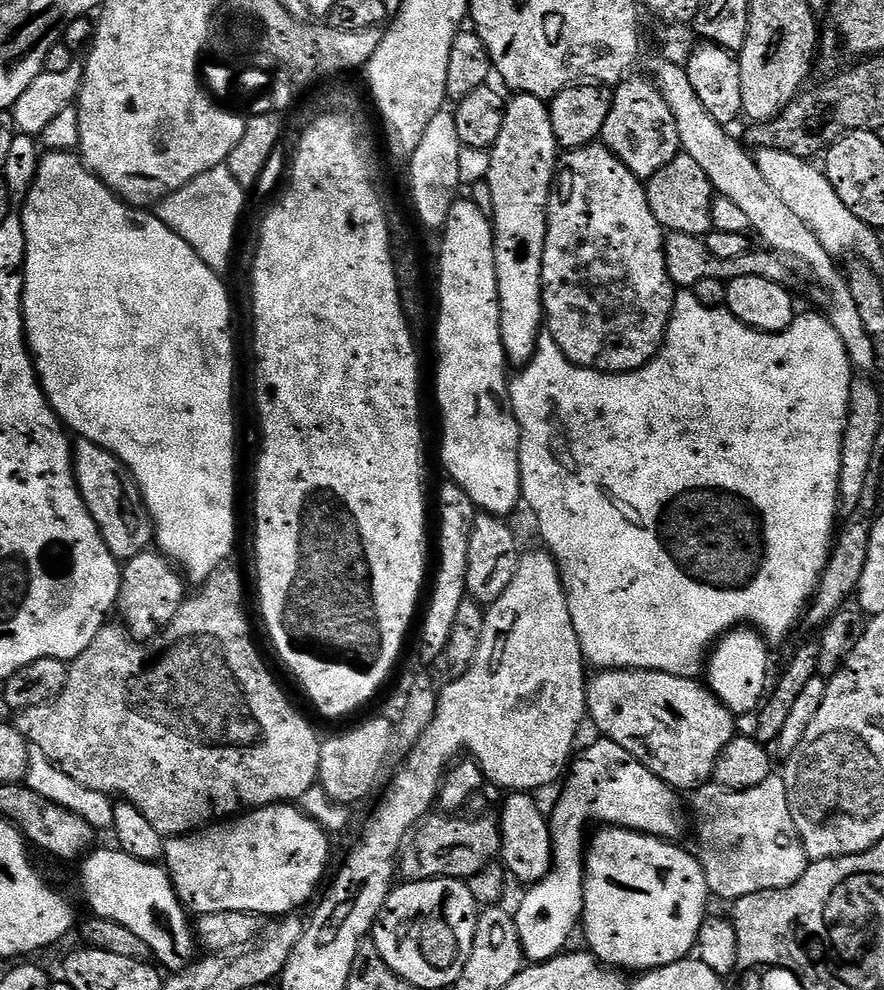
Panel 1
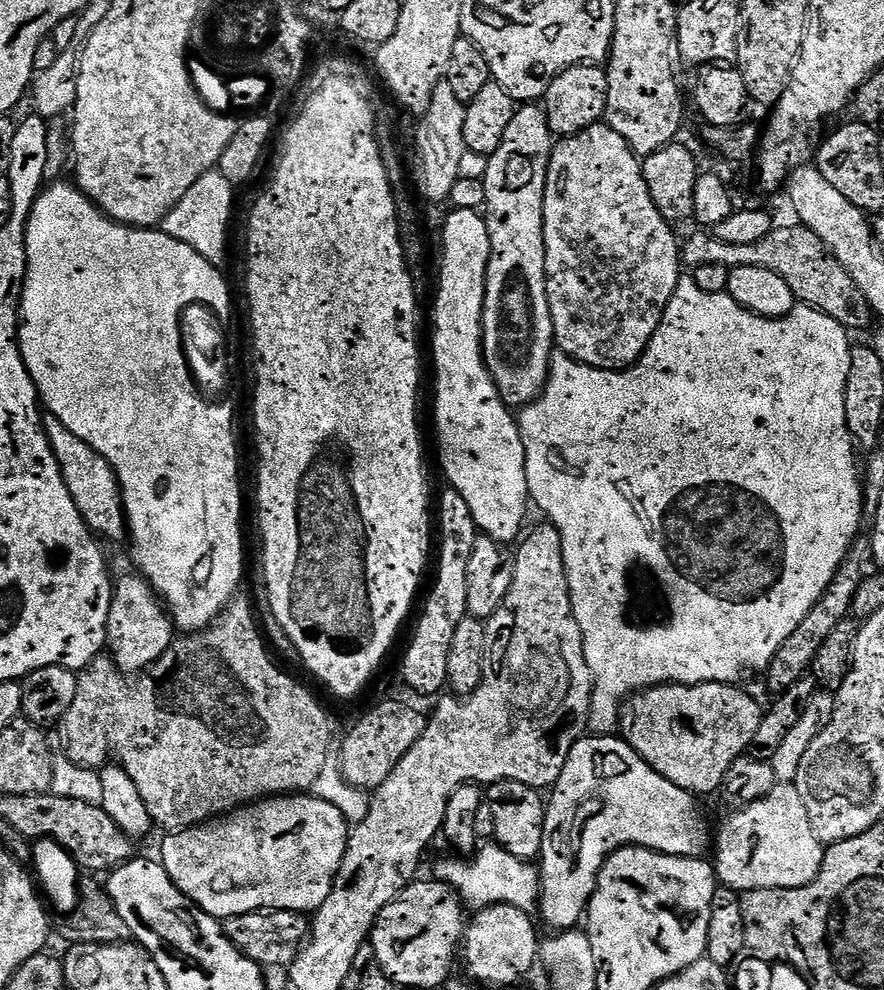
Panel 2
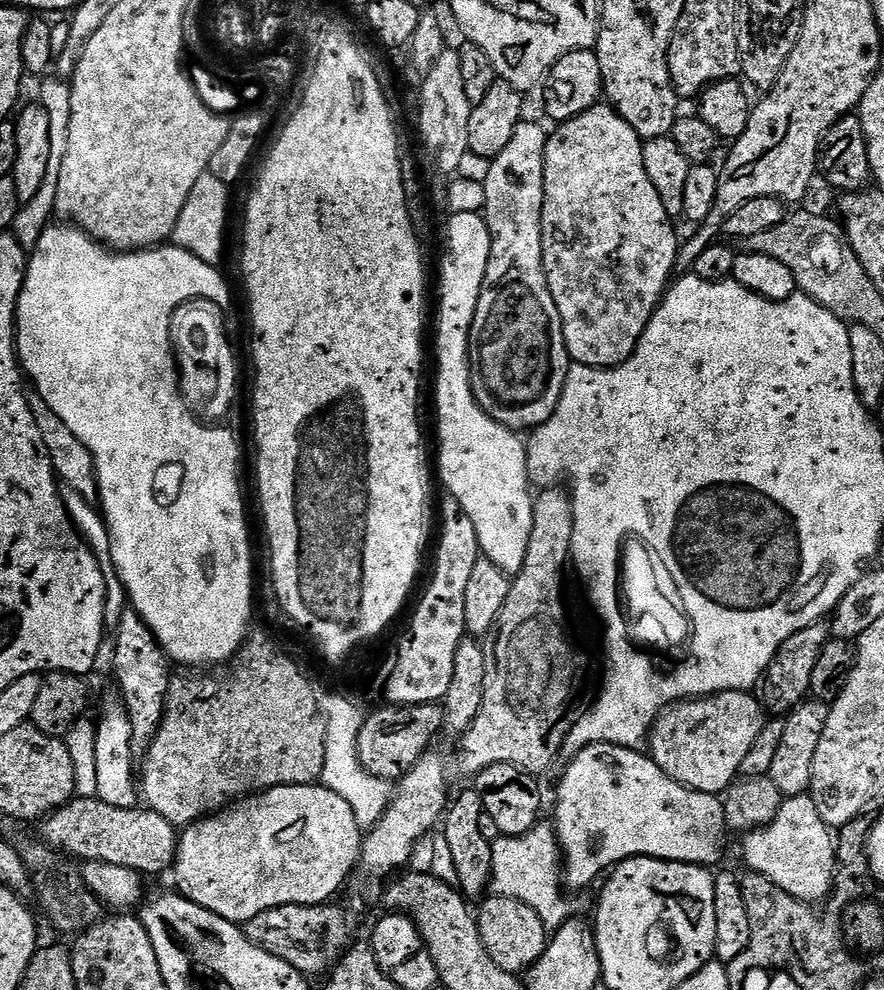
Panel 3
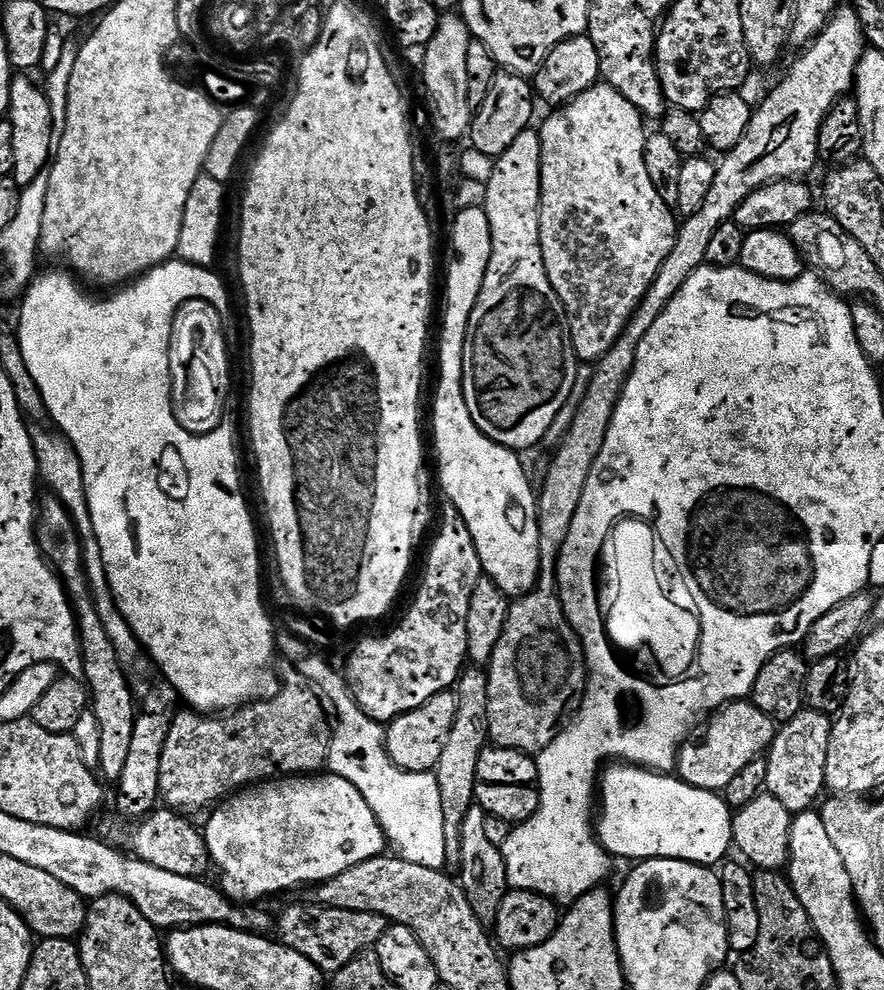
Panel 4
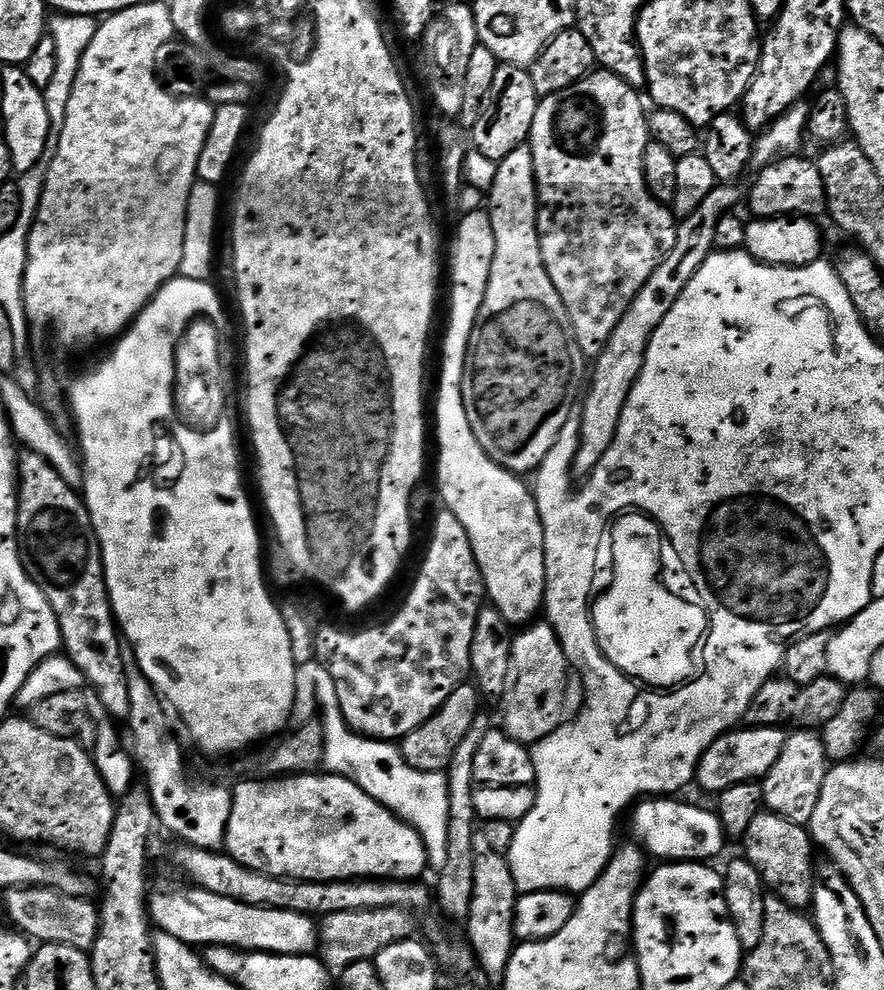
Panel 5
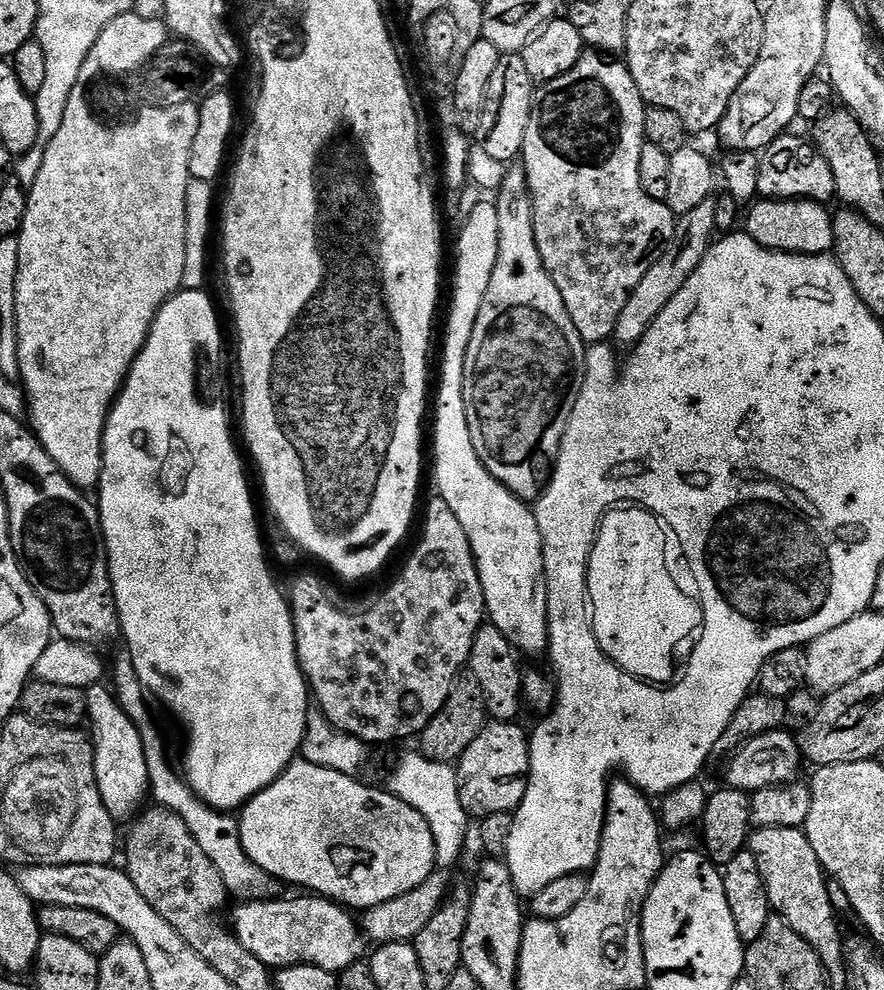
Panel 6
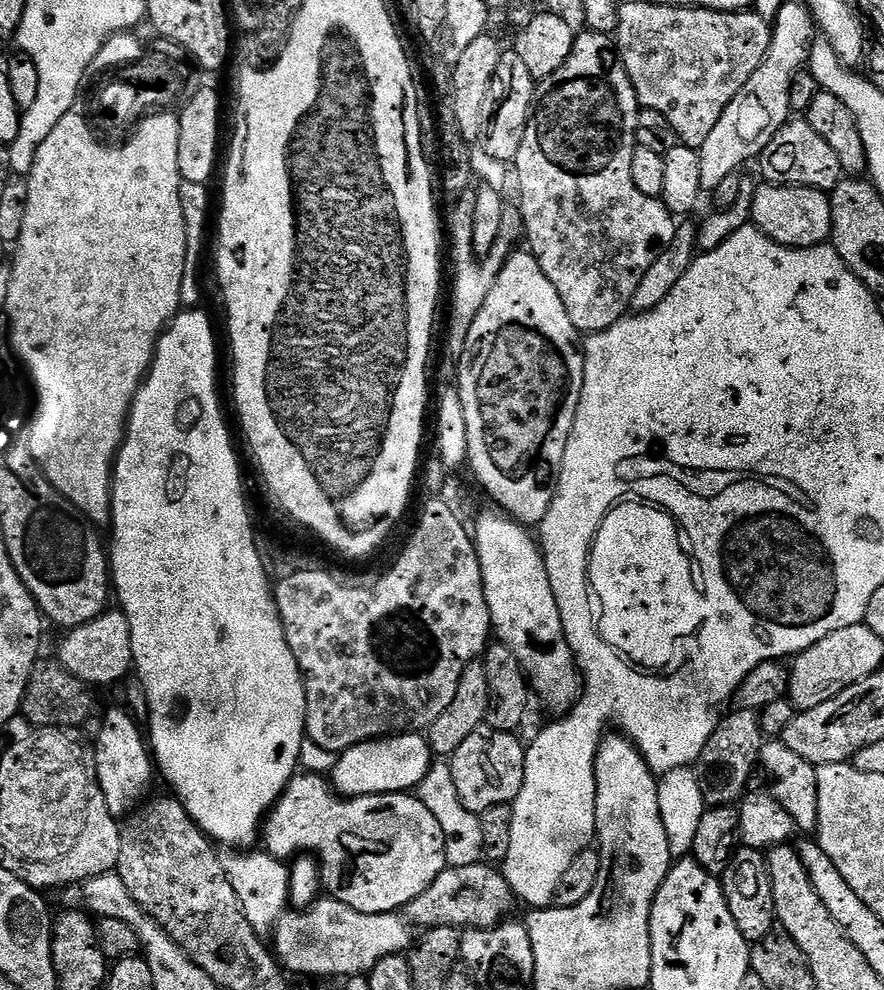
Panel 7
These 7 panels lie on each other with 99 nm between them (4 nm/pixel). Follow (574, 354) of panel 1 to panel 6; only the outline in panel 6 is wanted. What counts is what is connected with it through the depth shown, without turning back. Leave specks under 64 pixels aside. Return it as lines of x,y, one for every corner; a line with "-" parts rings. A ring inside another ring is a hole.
596,50
585,51
584,57
578,62
578,66
574,66
574,70
566,70
566,74
562,74
550,82
539,85
539,87
535,89
532,98
532,113
530,114
530,126
526,126
526,138
524,139
524,150
522,153
522,167
526,174
526,178
528,179
528,189
532,195
532,209
534,210
534,238
538,242
538,254
542,258
542,262
546,266
546,270
550,274
550,278
554,282
554,286
558,286
558,294
562,294
562,302
570,314
570,322
574,322
574,330
578,330
578,334
584,339
585,345
588,346
597,346
611,341
613,337
615,337
618,314
622,314
622,310
626,307
626,301
630,299
630,294
634,294
634,289
638,287
638,282
642,282
642,274
646,274
646,270
650,270
650,266
654,266
654,262
660,259
660,255
664,252
664,249
668,247
668,243
671,242
674,238
674,234
676,233
677,216
668,209
665,201
650,198
650,194
646,194
646,190
642,190
642,178
638,178
638,154
642,154
642,146
646,143
644,138
645,111
646,105
643,98
638,94
638,86
630,74
627,63
625,63
623,59
613,58
611,55
601,54

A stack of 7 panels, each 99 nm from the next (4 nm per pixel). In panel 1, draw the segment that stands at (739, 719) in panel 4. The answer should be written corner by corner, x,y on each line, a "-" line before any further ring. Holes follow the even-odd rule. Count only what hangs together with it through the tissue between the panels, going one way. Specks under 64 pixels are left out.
609,668
607,670
597,671
589,679
588,682
588,716
596,723
596,728
600,731
599,735
605,740
613,740
618,742
618,746
622,746
622,750
626,750
630,754
634,754
634,758
642,761
646,767
658,778
662,778
662,782
666,782
669,786
677,790
695,789
697,786
711,781
716,771
716,763
722,754
722,750
726,750
726,746
731,740
736,739
738,729
736,729
737,717
727,706
723,704
715,692
708,687
707,683
692,680
691,675
671,676
668,672
651,672
645,668

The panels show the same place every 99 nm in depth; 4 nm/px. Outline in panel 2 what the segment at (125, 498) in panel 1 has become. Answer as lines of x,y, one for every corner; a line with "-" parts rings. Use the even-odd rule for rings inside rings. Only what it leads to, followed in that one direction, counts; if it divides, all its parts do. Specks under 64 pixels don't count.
45,411
42,419
50,450
62,470
62,482
66,482
66,490
70,490
70,498
74,498
74,506
78,506
78,514
82,514
88,529
105,541
125,539
128,536
128,525
124,518
124,502
120,499
120,483
116,481
110,462
106,462
106,458
98,454
94,446
82,442
78,434
62,426
54,413

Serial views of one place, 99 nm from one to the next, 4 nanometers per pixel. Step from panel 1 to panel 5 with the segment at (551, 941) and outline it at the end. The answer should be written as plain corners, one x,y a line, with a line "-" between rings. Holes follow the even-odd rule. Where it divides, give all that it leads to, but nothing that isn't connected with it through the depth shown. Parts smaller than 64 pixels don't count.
644,798
631,809
632,836
639,847
643,848
649,857
661,856
664,862
712,862
712,859
724,848
726,837
724,827
715,811
699,808
696,804
687,804
684,798

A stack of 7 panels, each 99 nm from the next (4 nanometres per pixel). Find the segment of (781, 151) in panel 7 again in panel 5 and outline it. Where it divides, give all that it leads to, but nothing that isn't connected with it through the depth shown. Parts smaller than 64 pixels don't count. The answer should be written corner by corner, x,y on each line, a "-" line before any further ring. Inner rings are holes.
804,154
782,156
773,164
765,164
759,169
756,181
752,184
752,193
747,193
746,204
753,217
769,220
775,216
807,216
820,218
825,215
828,199
818,170
816,160
807,160

